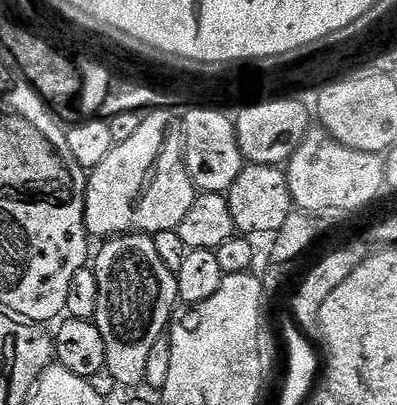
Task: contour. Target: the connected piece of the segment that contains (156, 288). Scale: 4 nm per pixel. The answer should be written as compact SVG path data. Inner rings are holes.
M119 234L102 241L100 246L101 251L98 254L96 251L91 266L99 284L95 321L103 332L112 365L116 367L114 374L119 386L137 386L144 380L146 371L125 369L136 364L137 358L133 354L138 354L141 360L147 359L151 348L155 348L155 340L170 329L173 309L179 306L177 276L163 264L150 235Z

